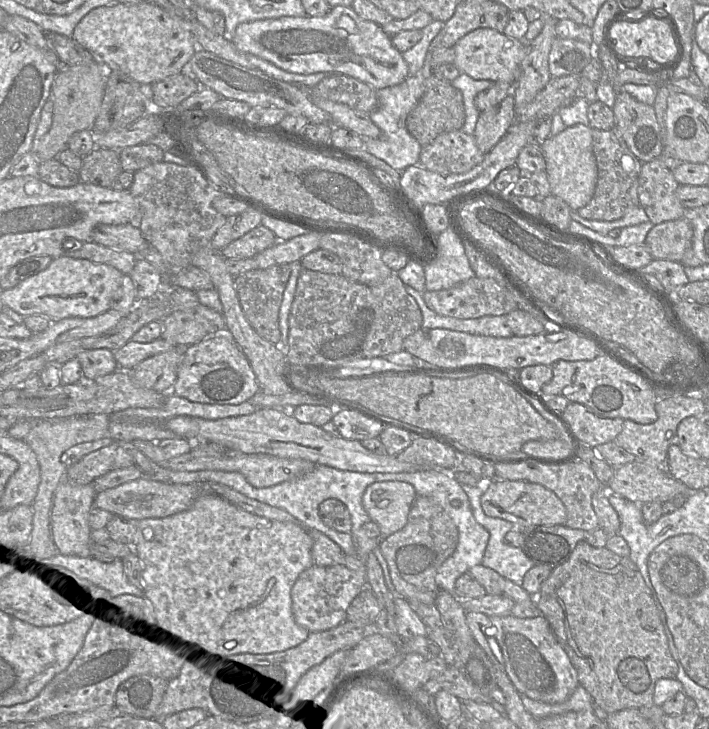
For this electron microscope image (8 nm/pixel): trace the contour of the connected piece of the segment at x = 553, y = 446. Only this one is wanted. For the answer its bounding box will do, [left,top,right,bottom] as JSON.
[522,398,570,459]

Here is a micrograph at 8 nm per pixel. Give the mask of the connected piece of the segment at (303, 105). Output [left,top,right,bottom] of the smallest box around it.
[187,48,332,124]

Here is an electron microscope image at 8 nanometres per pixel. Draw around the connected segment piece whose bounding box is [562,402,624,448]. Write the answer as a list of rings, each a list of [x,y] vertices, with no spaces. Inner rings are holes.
[[[570,402],[562,413],[579,442],[591,448],[613,442],[624,422],[621,418],[598,416],[592,409],[576,402]]]

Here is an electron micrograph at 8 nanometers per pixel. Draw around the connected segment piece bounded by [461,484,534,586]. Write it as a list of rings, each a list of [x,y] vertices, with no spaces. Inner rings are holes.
[[[461,484],[468,495],[476,521],[489,531],[490,537],[482,563],[506,579],[522,586],[527,571],[534,566],[533,561],[521,547],[508,544],[506,534],[516,526],[505,519],[487,516],[481,505],[483,486]]]

